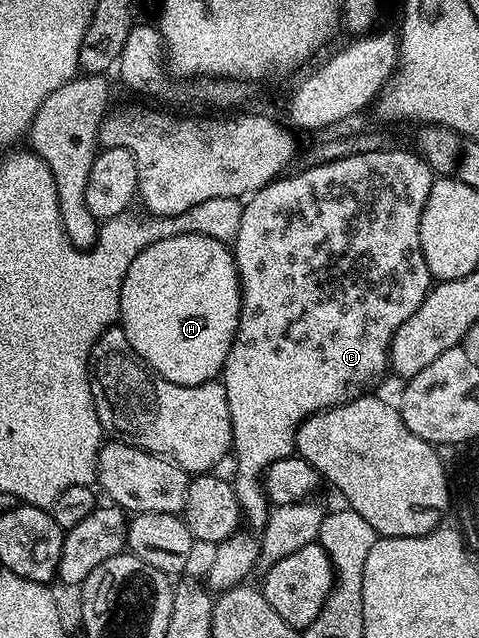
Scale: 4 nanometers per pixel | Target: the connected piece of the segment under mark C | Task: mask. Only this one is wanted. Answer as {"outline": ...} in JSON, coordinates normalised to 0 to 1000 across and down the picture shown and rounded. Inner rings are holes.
{"outline":[[[823,234],[749,240],[745,245],[716,246],[687,257],[666,259],[662,263],[603,271],[530,299],[507,323],[507,346],[499,346],[499,365],[482,382],[486,408],[495,412],[495,429],[503,440],[503,495],[495,511],[495,528],[486,533],[486,545],[478,549],[478,558],[470,567],[466,599],[482,641],[484,705],[491,713],[495,707],[495,746],[484,746],[482,755],[491,766],[491,779],[503,793],[503,806],[530,829],[551,826],[566,799],[566,790],[553,779],[549,755],[553,737],[574,723],[597,719],[601,713],[614,712],[620,671],[628,668],[635,657],[660,650],[664,644],[681,644],[687,638],[706,638],[710,632],[752,625],[802,591],[804,582],[808,588],[808,577],[816,569],[812,542],[820,538],[823,522],[896,464],[900,433],[891,422],[891,409],[879,395],[875,346],[883,340],[883,321],[891,321],[908,270],[881,245],[860,235],[854,237]]]}

